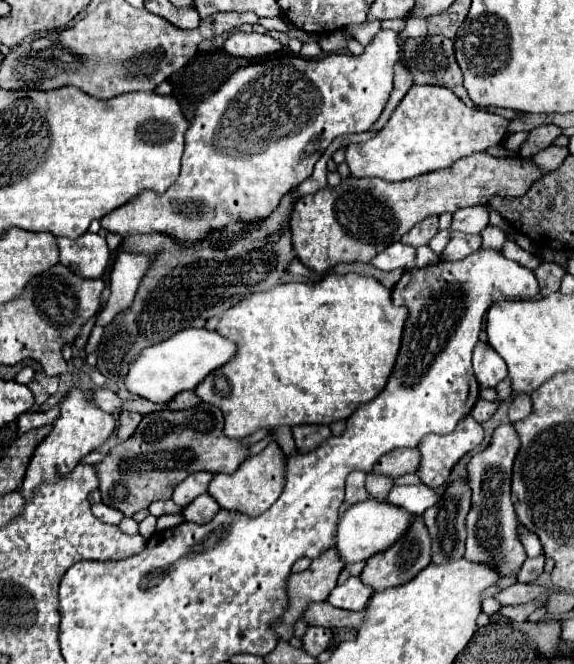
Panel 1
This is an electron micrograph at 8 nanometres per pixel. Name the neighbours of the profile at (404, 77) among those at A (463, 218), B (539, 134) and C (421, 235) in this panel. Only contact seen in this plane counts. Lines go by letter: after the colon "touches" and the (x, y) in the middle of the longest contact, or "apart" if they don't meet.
A: apart
B: apart
C: apart

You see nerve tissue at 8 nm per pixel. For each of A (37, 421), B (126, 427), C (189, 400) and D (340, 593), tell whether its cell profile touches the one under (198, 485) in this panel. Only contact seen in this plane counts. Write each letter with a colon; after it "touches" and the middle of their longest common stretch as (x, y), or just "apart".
A: apart
B: apart
C: apart
D: apart

